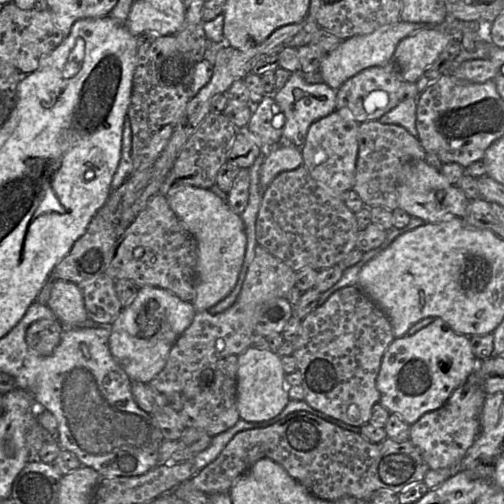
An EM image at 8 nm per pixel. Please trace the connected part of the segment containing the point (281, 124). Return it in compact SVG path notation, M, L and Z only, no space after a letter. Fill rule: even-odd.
M291 72L285 85L275 94L274 102L282 112L274 115L274 127L282 130L282 137L290 140L294 146L301 148L305 143L309 126L335 111L336 90L324 82L307 83L302 72Z

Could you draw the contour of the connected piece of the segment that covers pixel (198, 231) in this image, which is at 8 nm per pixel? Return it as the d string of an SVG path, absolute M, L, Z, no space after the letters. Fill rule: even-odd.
M192 185L175 186L164 196L184 228L195 239L198 260L192 303L196 312L207 311L225 298L237 282L247 242L244 223L227 202L209 189Z

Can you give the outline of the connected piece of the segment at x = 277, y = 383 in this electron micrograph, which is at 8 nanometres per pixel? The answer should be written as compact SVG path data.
M248 347L238 355L237 409L240 419L261 422L278 415L289 401L281 357L270 349Z

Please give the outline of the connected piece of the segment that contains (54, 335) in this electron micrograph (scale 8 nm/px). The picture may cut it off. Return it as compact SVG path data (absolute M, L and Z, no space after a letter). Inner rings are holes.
M56 319L37 320L28 328L26 342L38 355L49 356L59 345L64 328Z

